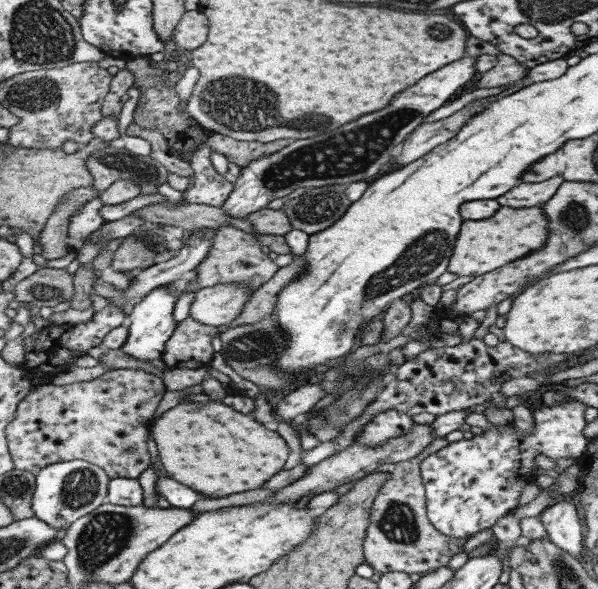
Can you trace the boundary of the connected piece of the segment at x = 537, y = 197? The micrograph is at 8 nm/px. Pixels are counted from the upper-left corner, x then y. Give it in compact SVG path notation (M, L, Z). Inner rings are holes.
M558 175L548 178L546 182L524 183L514 186L506 194L498 196L496 202L500 206L510 206L510 208L530 208L530 206L543 205L560 186L563 178Z

